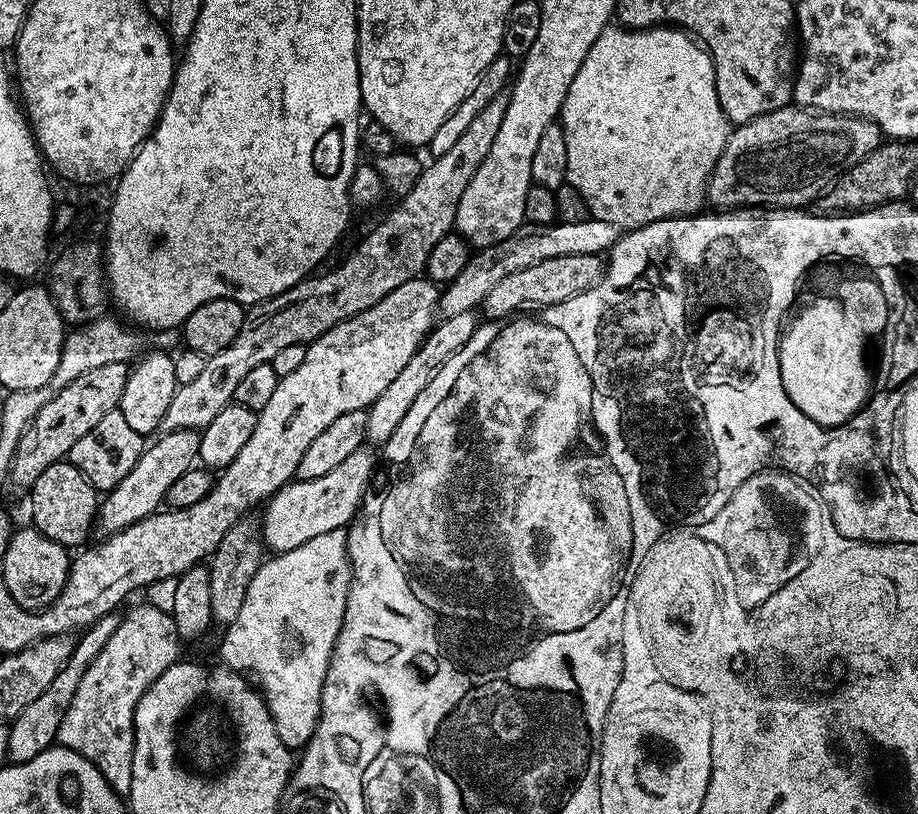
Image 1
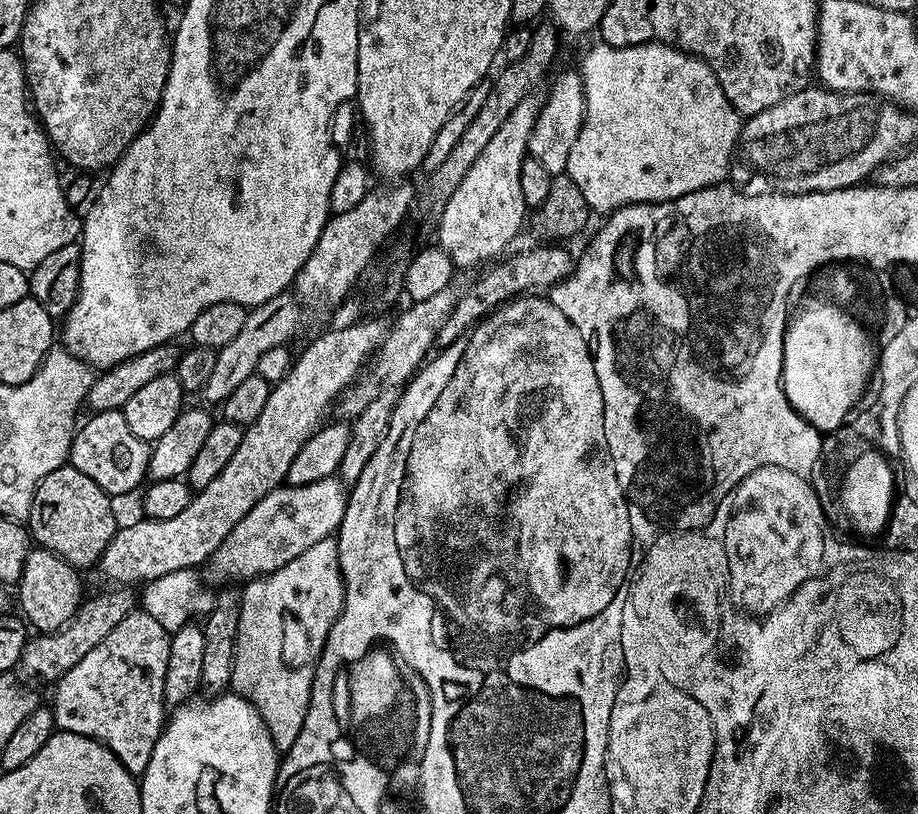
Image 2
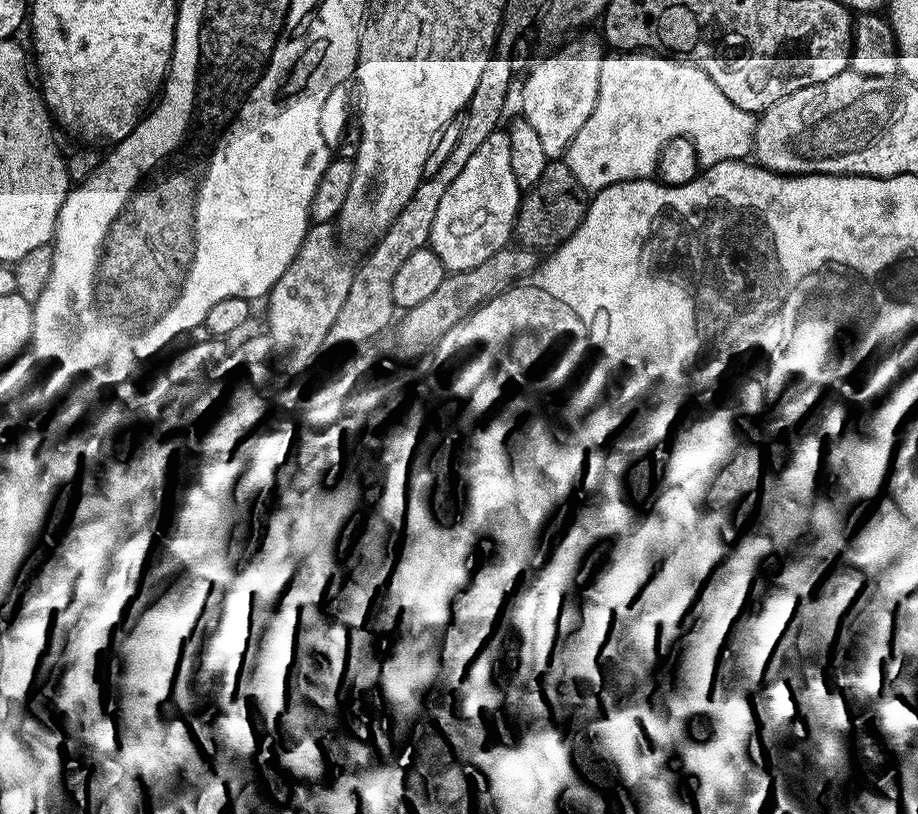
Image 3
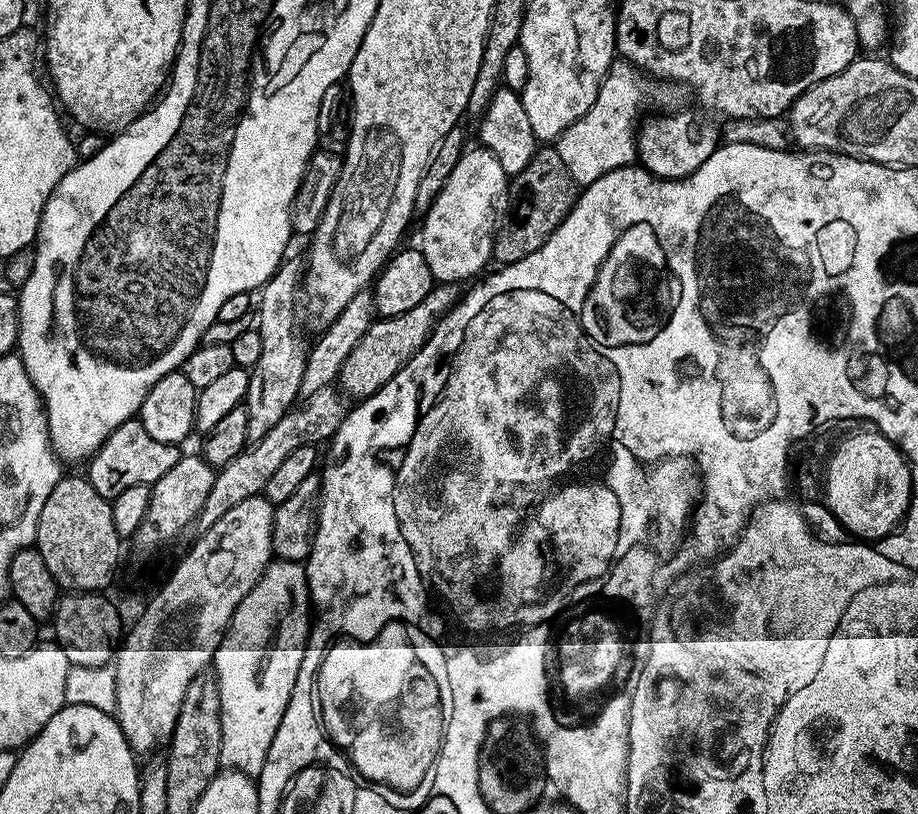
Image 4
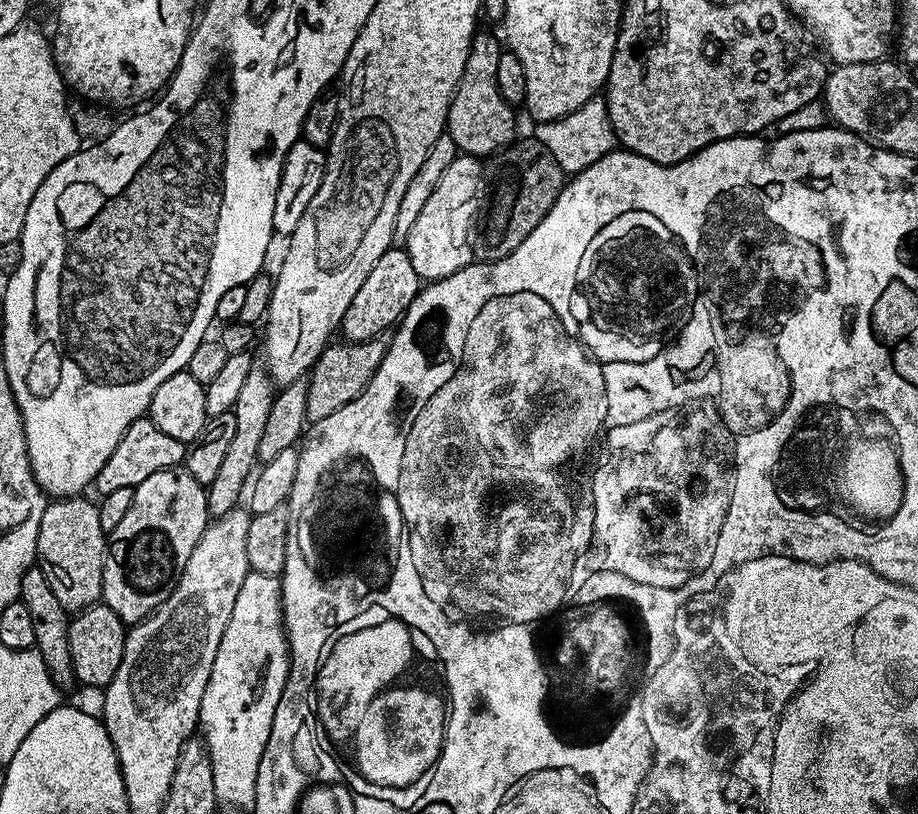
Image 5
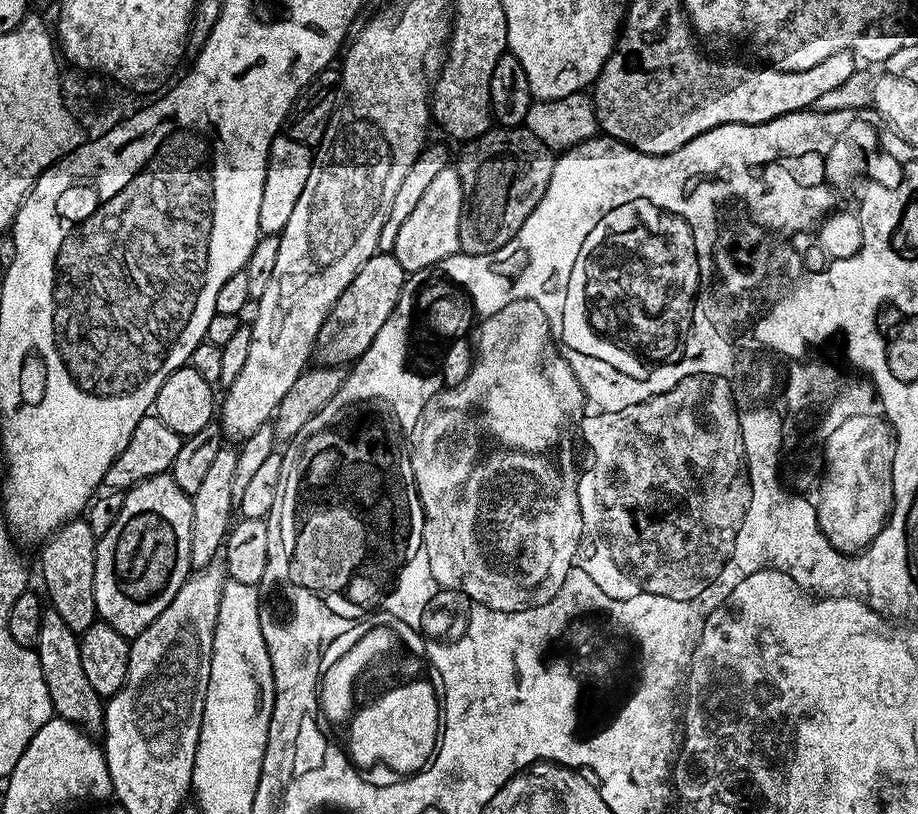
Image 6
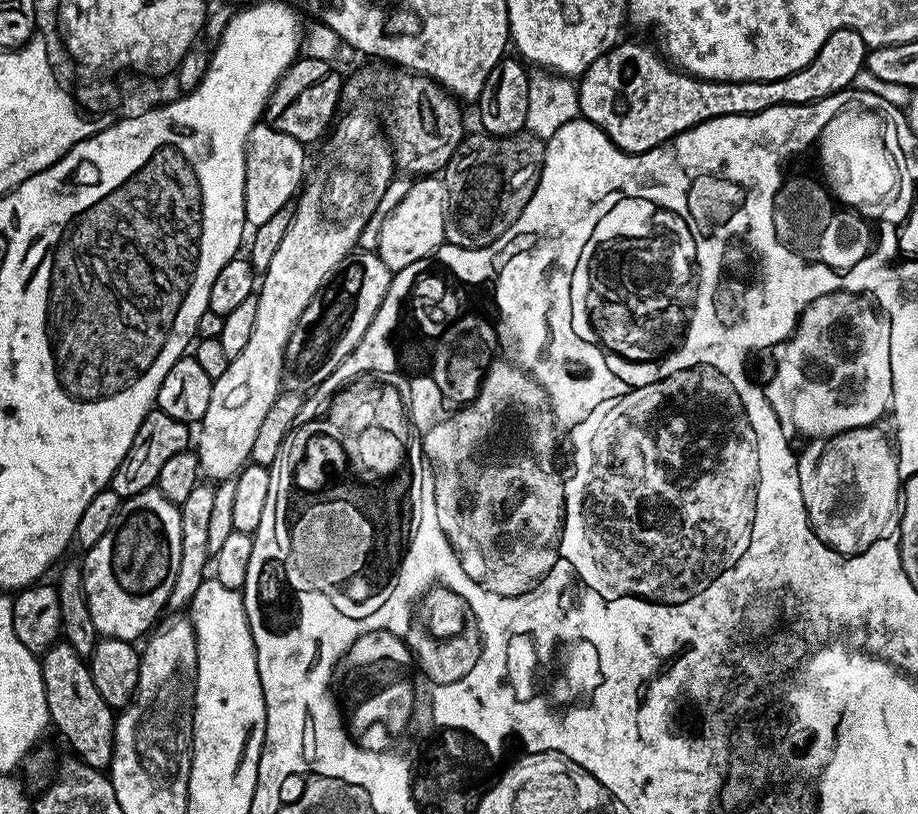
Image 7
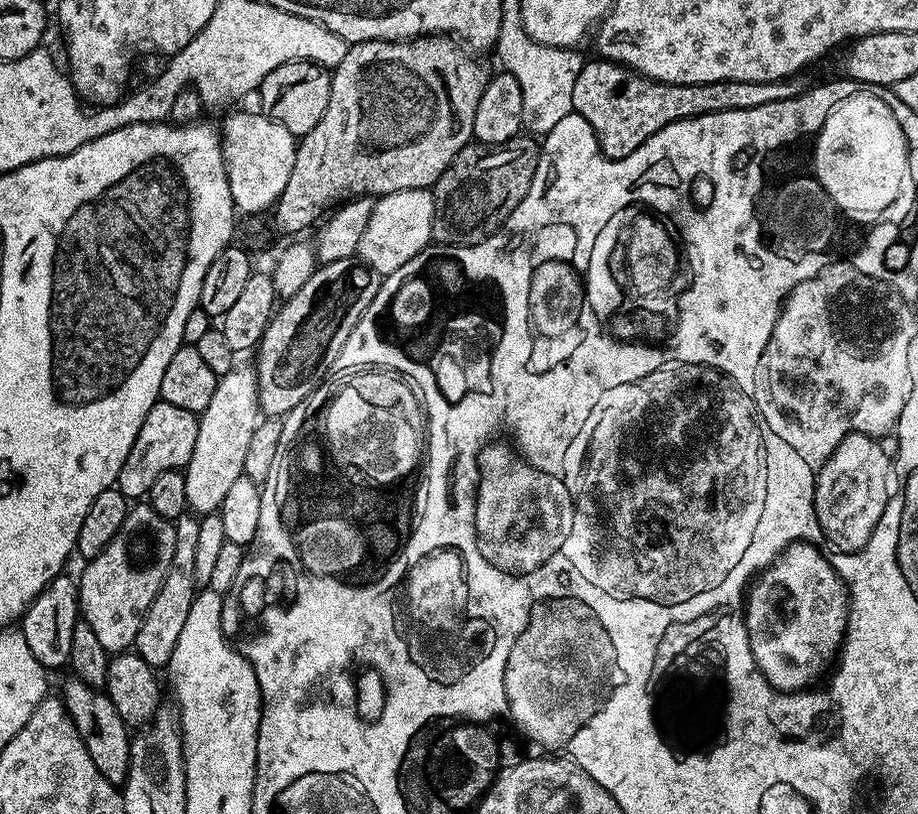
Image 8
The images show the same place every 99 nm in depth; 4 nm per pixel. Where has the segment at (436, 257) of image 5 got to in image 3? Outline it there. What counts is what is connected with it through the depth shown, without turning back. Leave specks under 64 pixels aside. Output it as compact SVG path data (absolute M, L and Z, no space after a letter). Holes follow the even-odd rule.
M495 130L486 138L486 142L482 142L482 146L478 146L478 150L474 150L462 174L454 178L442 202L438 202L434 230L430 230L428 239L432 252L438 254L442 266L449 273L474 270L474 266L482 266L486 258L509 247L521 199L522 187L511 169L509 133Z

